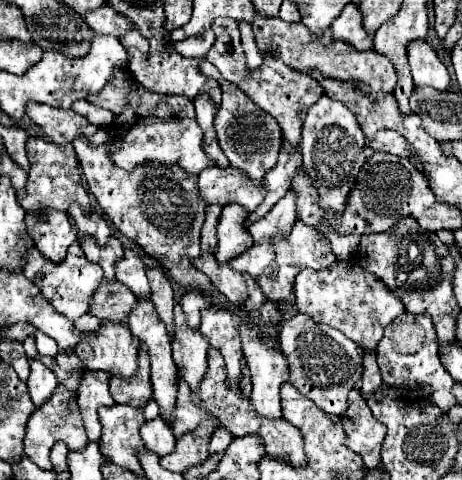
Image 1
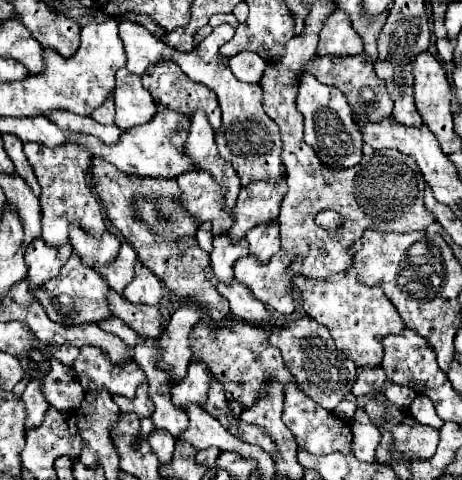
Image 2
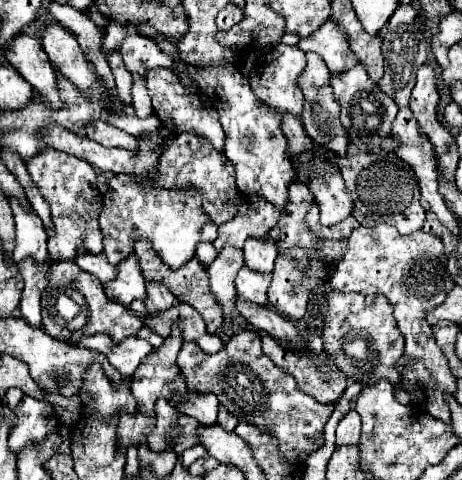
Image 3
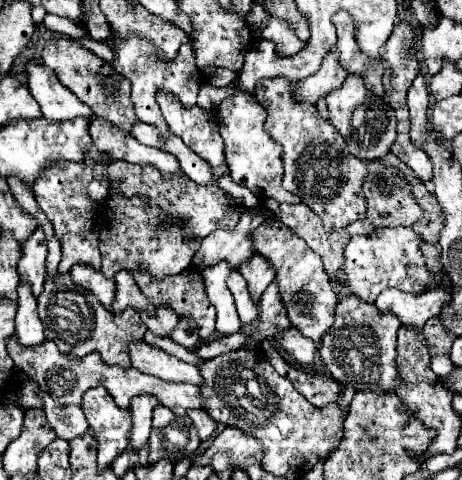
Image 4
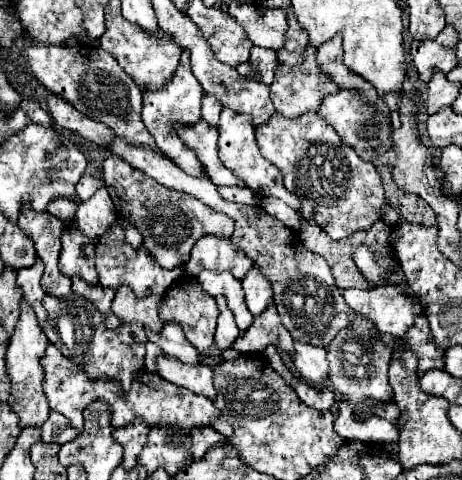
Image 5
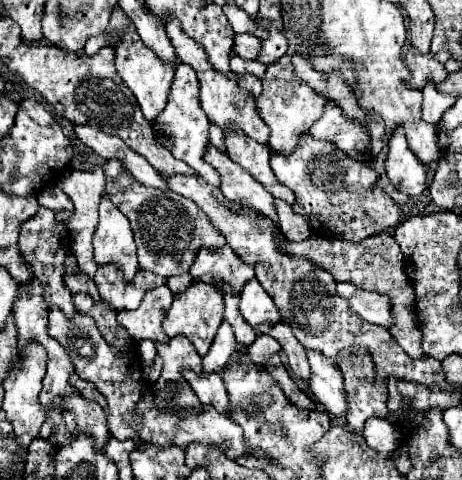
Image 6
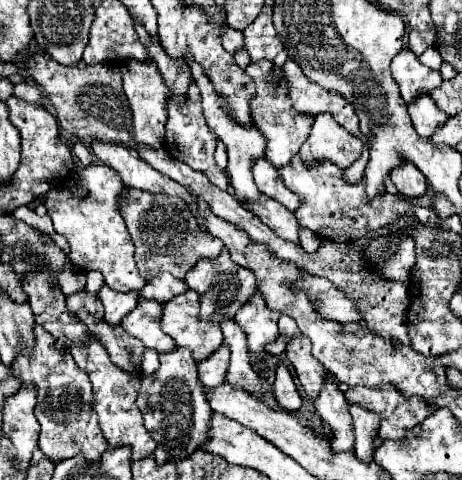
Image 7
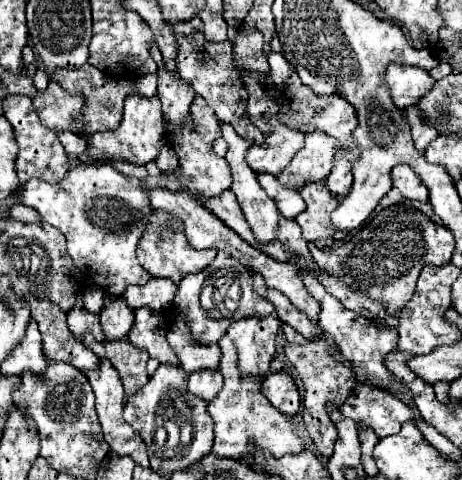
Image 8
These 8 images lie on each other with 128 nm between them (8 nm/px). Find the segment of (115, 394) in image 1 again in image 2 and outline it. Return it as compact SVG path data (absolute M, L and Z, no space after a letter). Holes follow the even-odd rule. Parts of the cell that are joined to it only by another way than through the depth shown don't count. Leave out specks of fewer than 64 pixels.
M140 384L136 390L136 396L132 400L124 400L124 396L112 396L114 402L120 406L122 412L134 412L138 418L152 416L152 400L148 398L148 384Z

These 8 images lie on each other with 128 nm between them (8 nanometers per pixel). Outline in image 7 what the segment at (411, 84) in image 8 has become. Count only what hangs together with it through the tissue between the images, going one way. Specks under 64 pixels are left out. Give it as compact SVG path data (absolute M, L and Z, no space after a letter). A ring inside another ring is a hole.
M402 50L392 60L392 76L400 86L402 98L406 104L414 102L414 96L418 92L430 92L442 84L440 70L432 70L424 66L418 56L414 56L410 50Z

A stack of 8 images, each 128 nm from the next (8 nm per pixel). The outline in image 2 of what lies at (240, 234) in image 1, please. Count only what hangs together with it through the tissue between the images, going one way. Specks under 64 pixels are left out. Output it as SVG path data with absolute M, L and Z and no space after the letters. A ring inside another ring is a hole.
M224 234L214 236L214 250L210 252L210 260L216 272L216 278L224 284L230 284L234 280L234 272L232 272L234 262L248 254L250 252L248 252L246 240L240 240L240 244L232 244L232 240L228 240L228 236Z

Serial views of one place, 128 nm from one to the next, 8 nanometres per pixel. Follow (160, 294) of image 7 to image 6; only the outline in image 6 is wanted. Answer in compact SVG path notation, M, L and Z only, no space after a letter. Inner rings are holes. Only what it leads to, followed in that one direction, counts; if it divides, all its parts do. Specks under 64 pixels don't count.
M180 274L180 276L172 276L172 278L168 278L168 288L172 290L172 294L174 296L178 296L178 294L182 294L190 284L192 284L192 276L190 274Z

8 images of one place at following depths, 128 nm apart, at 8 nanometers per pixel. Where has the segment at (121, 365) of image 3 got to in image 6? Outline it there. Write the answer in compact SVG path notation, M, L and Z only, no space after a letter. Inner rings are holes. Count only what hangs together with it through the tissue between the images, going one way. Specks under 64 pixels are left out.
M184 370L182 376L188 380L188 384L192 386L192 390L196 392L196 396L200 398L202 404L210 404L218 412L226 414L226 408L230 406L230 400L228 400L228 392L224 388L224 382L222 382L220 374L212 374L212 376L200 374L198 376L196 372Z

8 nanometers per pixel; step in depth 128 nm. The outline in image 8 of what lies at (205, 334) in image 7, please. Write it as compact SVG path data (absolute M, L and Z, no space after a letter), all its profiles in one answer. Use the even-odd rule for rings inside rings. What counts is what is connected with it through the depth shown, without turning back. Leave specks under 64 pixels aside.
M166 312L166 320L170 324L168 330L168 342L174 348L180 366L186 372L196 370L216 370L220 364L220 346L218 344L196 344L192 340L192 334L188 332L188 324L180 320L180 316L172 316L172 312Z

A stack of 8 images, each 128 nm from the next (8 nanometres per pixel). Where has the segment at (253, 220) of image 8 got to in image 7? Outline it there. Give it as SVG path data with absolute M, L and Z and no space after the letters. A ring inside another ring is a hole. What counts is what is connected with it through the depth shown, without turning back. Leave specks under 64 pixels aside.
M188 56L188 66L190 66L190 70L192 70L192 78L194 78L194 82L198 84L198 88L200 88L200 96L202 96L202 112L204 112L204 118L206 118L206 122L208 122L208 126L210 126L210 130L224 142L224 146L226 146L226 150L228 150L228 168L226 168L226 172L228 172L228 176L230 176L230 182L232 182L232 186L234 186L234 190L236 190L236 196L240 198L240 200L258 200L258 196L260 196L260 190L256 188L256 184L254 184L254 178L252 178L252 162L256 160L256 158L260 158L260 156L264 156L264 148L266 148L266 140L264 140L264 136L262 136L262 132L252 124L252 126L248 126L248 128L244 128L242 124L236 124L236 120L232 120L230 118L230 110L228 110L228 104L216 94L216 90L214 90L214 86L212 86L212 82L208 80L208 76L204 74L204 70L200 68L200 64L196 64L194 60L192 60L192 56Z

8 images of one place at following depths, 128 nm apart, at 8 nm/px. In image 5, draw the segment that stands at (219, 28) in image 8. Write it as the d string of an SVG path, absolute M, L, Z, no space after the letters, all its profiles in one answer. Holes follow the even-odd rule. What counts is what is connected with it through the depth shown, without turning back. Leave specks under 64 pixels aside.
M253 46L250 51L249 61L255 66L254 72L258 74L258 80L264 84L272 84L274 81L274 74L279 65L275 51L268 51L271 49Z

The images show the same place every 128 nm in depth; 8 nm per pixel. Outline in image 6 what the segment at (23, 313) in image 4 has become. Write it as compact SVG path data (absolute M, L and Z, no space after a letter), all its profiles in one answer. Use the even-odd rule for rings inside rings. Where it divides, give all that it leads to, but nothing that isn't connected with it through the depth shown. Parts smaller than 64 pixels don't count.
M28 344L28 348L24 348L24 356L20 356L20 360L16 362L16 368L12 368L12 376L8 376L8 380L4 380L4 412L8 416L8 420L14 424L14 434L16 434L16 442L22 444L24 448L28 448L28 444L38 438L40 426L44 424L46 416L44 416L44 408L40 408L40 400L38 394L42 390L42 378L44 378L44 368L46 368L46 356L44 356L44 348L40 348L40 344Z

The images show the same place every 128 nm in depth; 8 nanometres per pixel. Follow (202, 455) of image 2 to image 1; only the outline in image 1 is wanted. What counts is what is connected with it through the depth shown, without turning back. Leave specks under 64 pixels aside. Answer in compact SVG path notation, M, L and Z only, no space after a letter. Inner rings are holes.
M220 426L220 430L216 430L212 434L212 442L210 442L210 454L214 452L224 452L224 448L228 448L228 444L232 442L232 434L228 434L228 428Z

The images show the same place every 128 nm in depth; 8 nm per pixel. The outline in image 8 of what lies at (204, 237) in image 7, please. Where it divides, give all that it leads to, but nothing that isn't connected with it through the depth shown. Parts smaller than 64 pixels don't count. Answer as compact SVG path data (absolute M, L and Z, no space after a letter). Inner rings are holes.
M152 212L144 218L144 232L138 242L138 262L140 266L154 278L170 278L172 282L180 282L184 276L204 270L216 256L216 248L210 250L194 250L186 236L184 236L184 224L176 220L176 216L168 216L168 212Z

